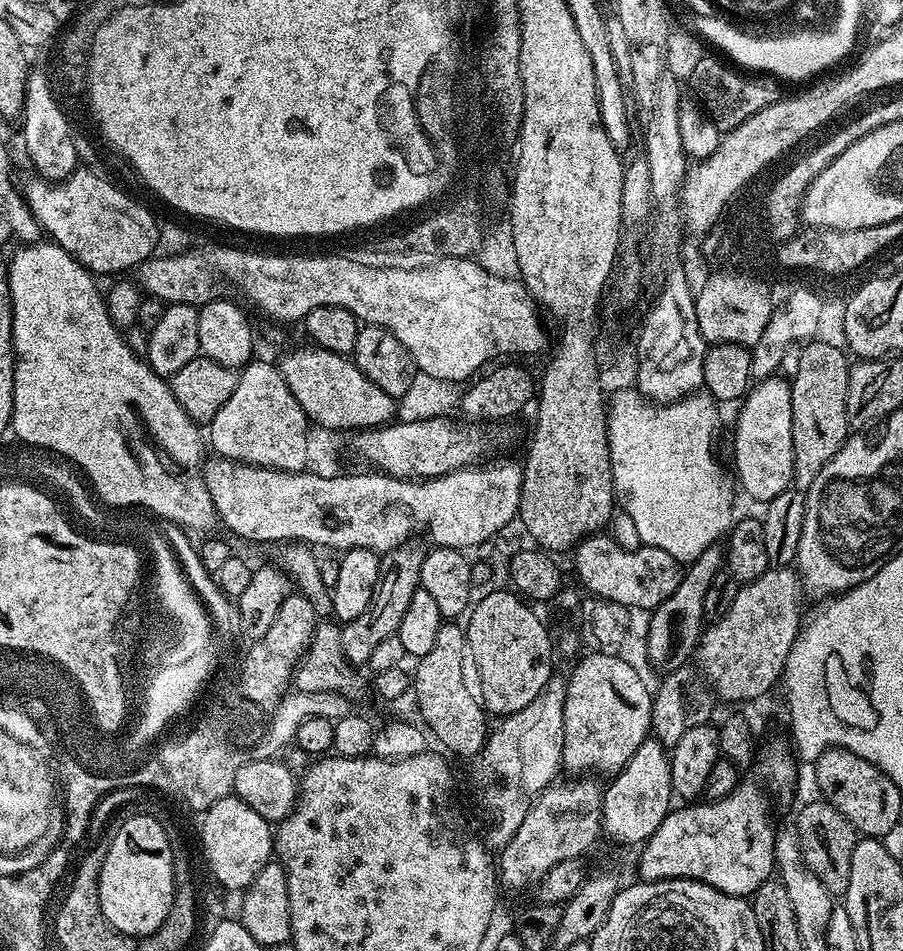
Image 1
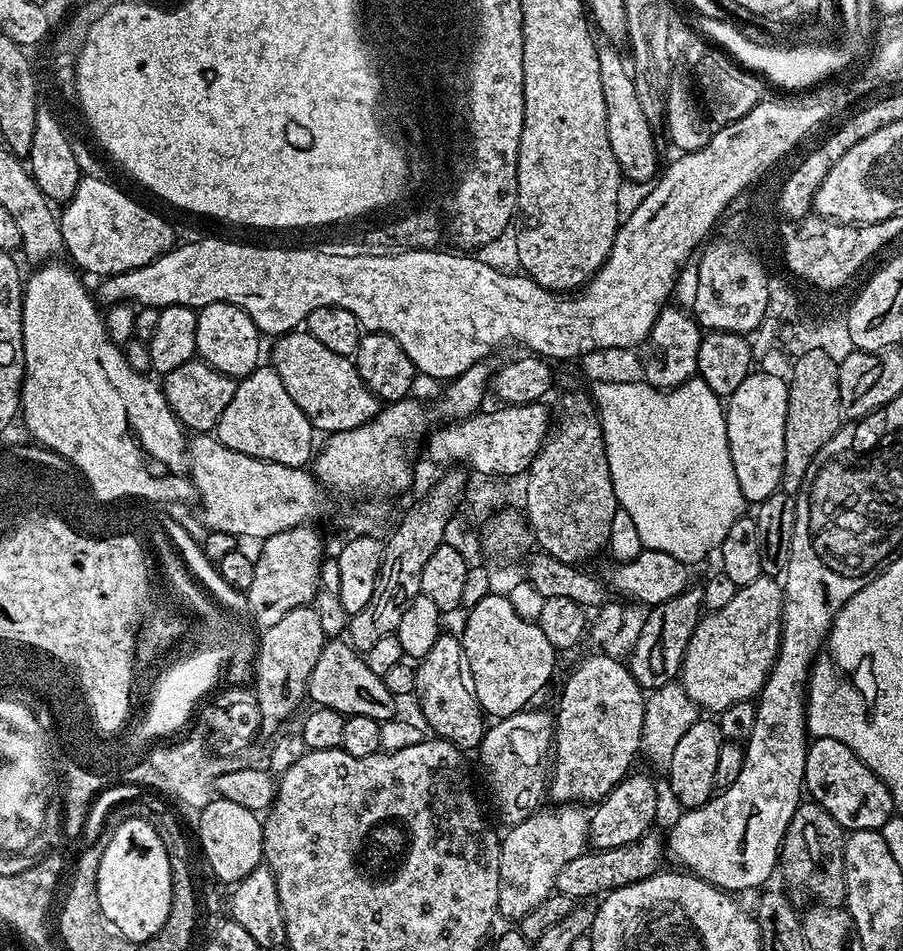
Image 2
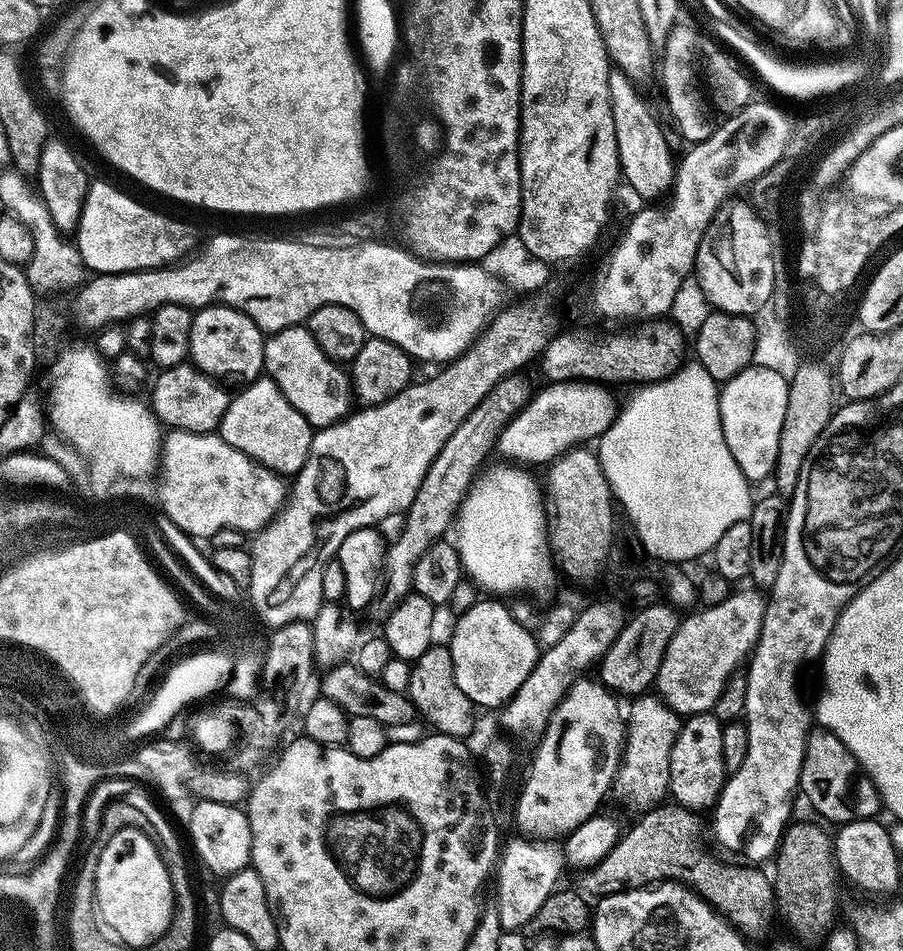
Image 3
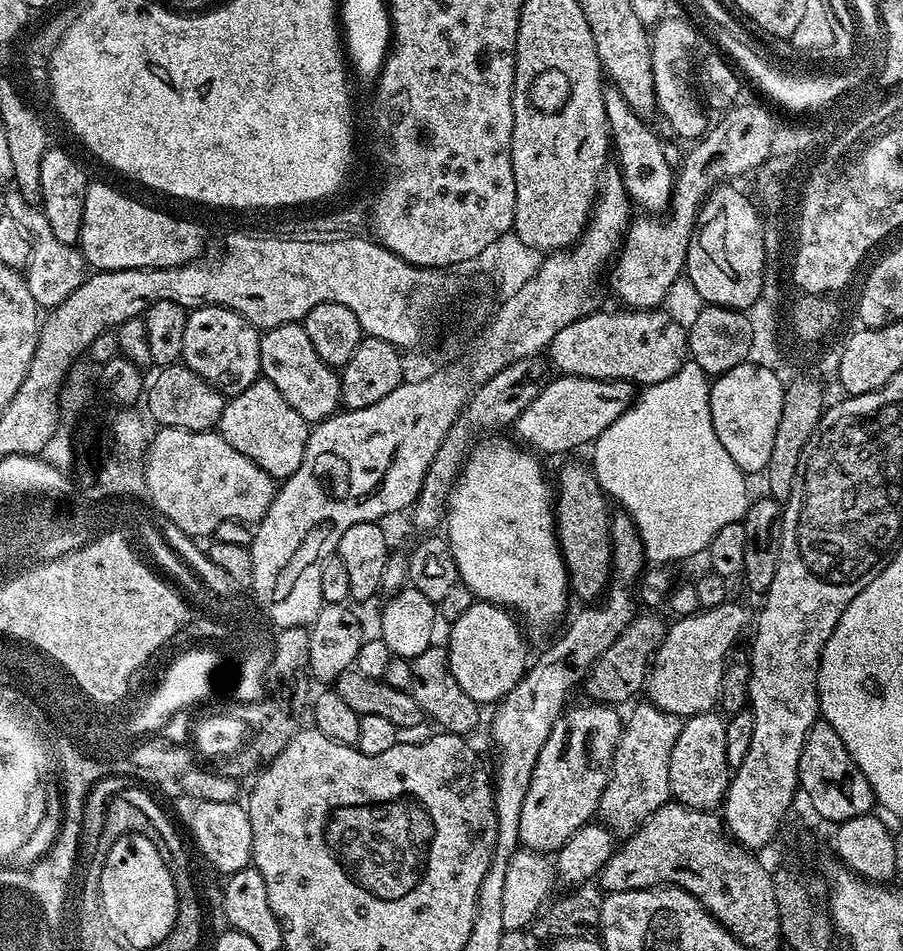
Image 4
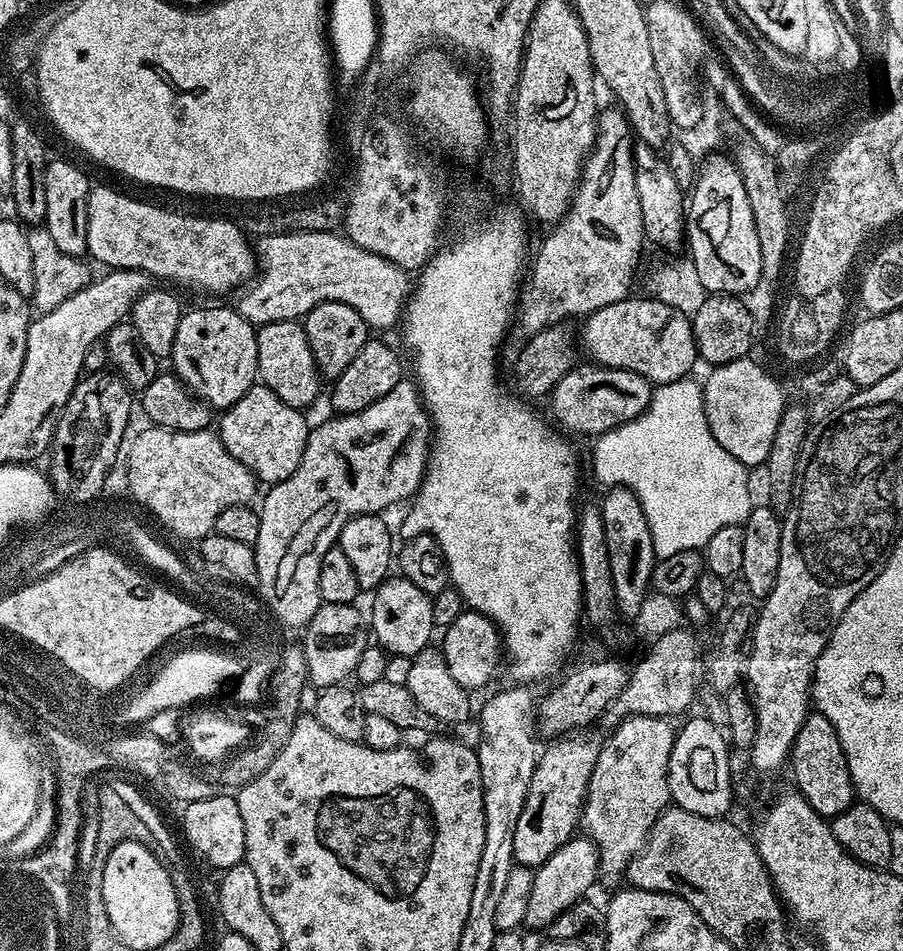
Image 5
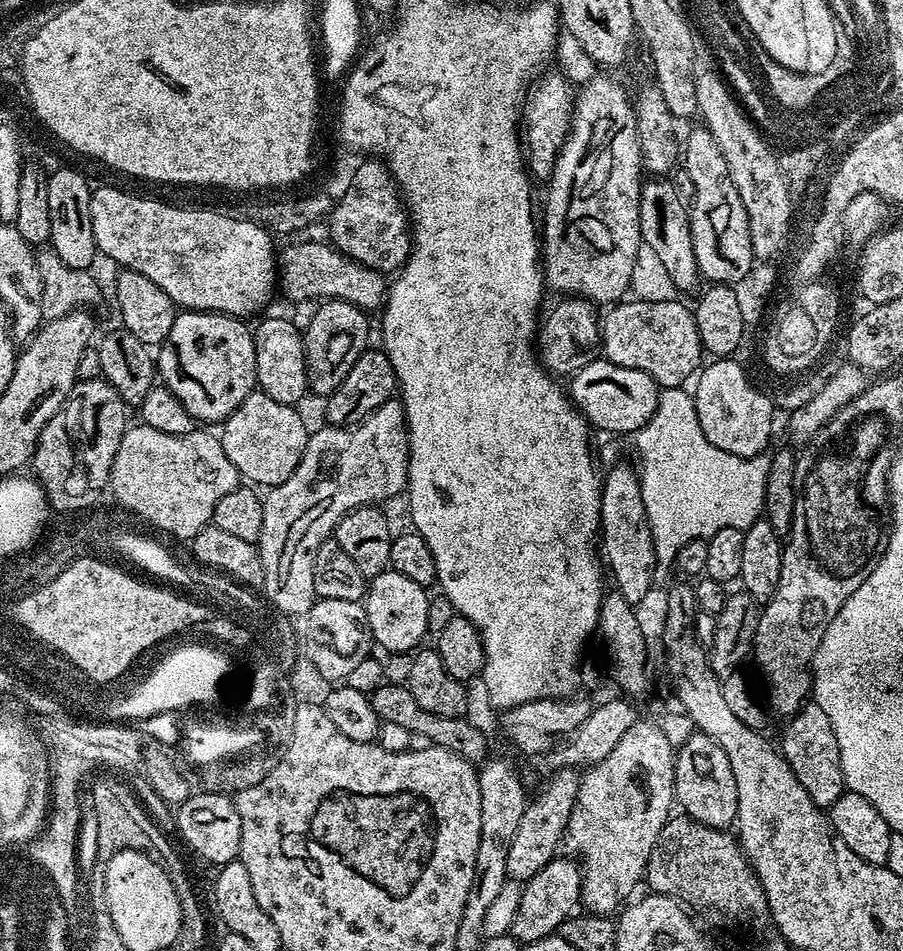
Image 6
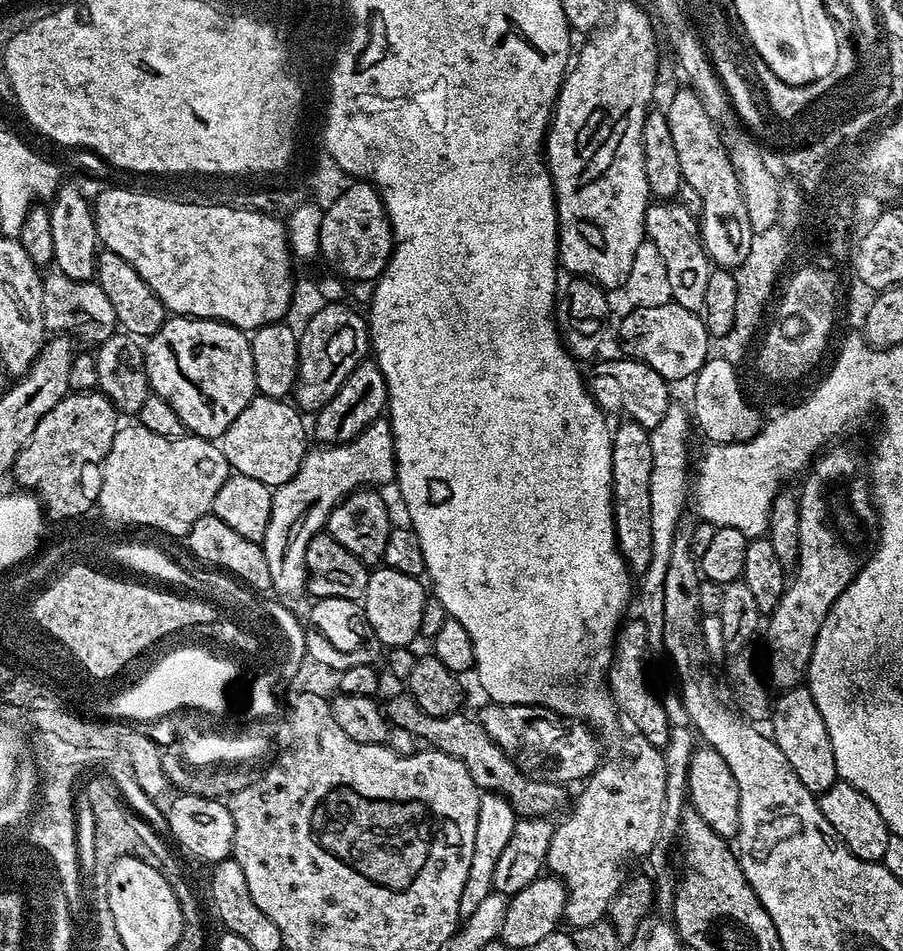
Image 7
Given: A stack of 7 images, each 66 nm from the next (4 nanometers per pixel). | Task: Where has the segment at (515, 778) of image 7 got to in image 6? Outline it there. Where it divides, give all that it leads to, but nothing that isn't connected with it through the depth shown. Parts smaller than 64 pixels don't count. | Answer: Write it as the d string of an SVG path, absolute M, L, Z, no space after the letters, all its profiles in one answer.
M387 682L375 688L371 692L374 714L378 714L381 722L395 722L397 726L403 726L413 737L422 739L429 745L437 748L445 748L462 758L473 762L480 762L489 755L488 740L480 728L475 728L468 718L442 718L438 714L430 714L430 710L422 710L418 702L414 702L414 694L403 684L389 684Z

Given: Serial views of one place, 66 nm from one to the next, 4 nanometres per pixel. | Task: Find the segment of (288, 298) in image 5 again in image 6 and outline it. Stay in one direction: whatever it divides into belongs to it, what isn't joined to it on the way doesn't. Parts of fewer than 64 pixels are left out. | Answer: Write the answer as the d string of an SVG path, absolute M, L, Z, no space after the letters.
M304 240L301 244L292 244L288 249L283 249L282 255L278 260L278 284L289 296L289 301L312 300L315 302L329 300L345 300L358 308L371 310L379 309L383 305L386 295L386 280L381 273L370 270L358 262L354 262L348 256L344 256L338 249L332 247L331 243L323 242L319 244L316 240Z

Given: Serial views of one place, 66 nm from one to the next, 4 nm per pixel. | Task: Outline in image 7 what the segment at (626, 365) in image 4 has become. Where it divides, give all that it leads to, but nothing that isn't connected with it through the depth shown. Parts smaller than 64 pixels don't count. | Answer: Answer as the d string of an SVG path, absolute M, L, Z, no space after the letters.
M673 302L635 308L621 320L624 321L618 324L618 339L623 355L646 362L646 366L650 366L650 370L658 370L664 380L691 381L709 359L710 335L701 313L691 312Z

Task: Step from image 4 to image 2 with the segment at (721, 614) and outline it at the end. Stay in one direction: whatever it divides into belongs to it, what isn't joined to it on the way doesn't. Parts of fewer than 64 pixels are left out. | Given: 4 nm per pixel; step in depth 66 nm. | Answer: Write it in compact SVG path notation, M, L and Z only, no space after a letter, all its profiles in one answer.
M766 575L737 589L733 601L714 613L705 613L687 644L681 679L697 707L724 712L734 702L755 699L780 652L784 592L781 583Z

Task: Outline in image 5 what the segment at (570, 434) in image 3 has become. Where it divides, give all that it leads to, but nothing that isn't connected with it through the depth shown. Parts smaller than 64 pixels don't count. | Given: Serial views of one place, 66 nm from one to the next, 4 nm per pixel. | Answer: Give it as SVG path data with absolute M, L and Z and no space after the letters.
M587 367L573 368L556 383L550 393L551 419L557 429L568 434L581 432L584 436L595 438L638 418L646 411L652 400L654 386L646 378L642 378L642 374L634 374L621 368Z

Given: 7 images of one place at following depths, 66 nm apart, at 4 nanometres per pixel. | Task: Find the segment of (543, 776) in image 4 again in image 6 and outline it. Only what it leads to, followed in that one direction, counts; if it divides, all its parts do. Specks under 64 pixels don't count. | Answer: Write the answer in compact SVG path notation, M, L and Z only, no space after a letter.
M562 768L548 777L548 785L541 790L540 796L533 800L531 797L525 803L522 822L518 822L514 842L510 842L510 854L506 854L509 881L523 882L534 878L534 874L551 862L561 847L564 831L570 822L570 810L574 810L574 802L578 798L580 776L572 768Z

